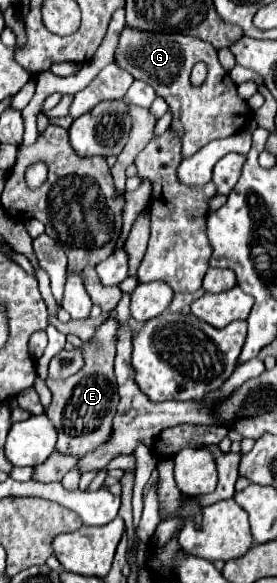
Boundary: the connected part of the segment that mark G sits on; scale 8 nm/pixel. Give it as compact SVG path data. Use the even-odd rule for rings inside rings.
M124 27L116 47L116 63L128 69L134 79L152 85L156 95L168 103L168 111L172 113L170 129L182 141L182 157L192 157L210 141L224 139L242 131L250 117L254 117L254 113L250 115L246 101L238 97L236 85L228 71L224 71L218 63L216 49L196 37L182 33L140 33ZM198 61L208 65L208 79L200 87L192 87L190 71Z

